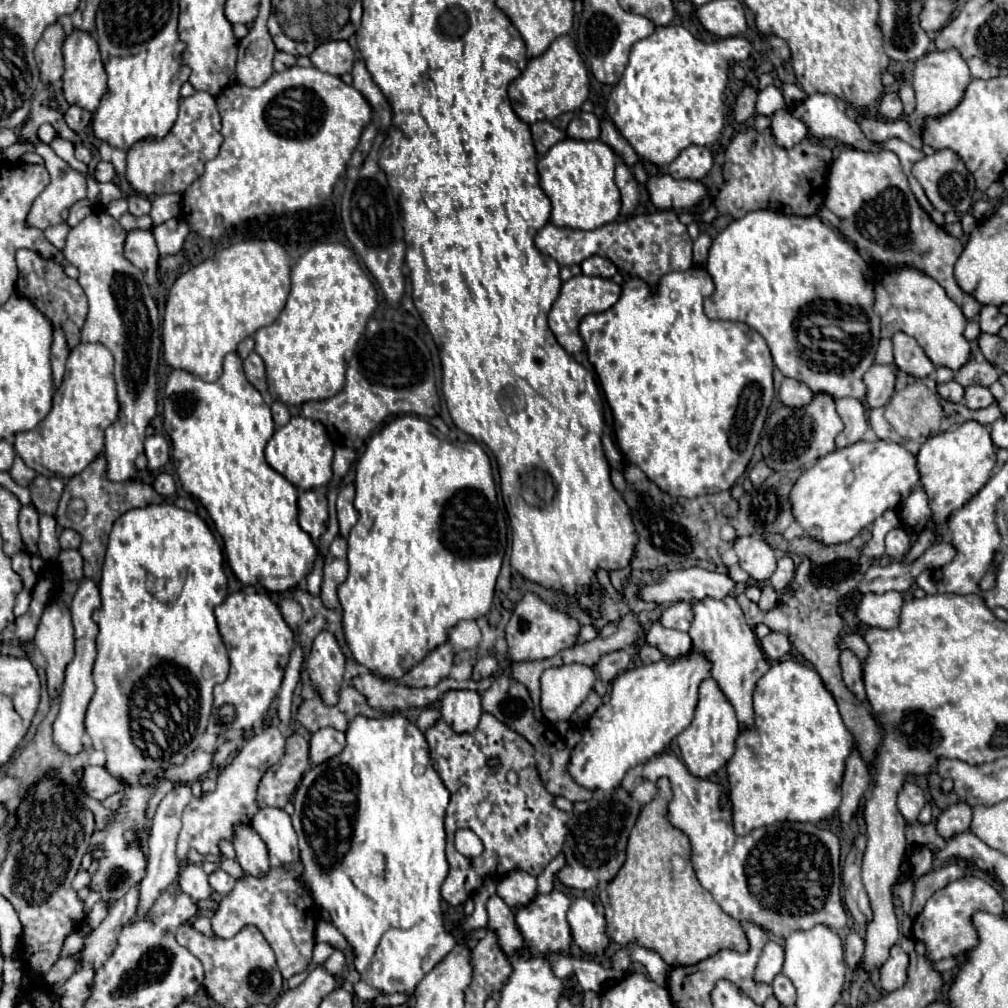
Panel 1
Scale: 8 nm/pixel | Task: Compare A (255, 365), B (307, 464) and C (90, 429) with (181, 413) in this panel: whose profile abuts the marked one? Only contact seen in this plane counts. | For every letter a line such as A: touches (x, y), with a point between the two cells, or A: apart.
A: touches (249, 380)
B: touches (273, 468)
C: apart

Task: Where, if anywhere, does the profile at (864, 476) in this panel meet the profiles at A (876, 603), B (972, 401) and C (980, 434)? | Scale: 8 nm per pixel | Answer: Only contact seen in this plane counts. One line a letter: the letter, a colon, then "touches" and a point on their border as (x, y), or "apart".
A: apart
B: apart
C: touches (917, 469)

